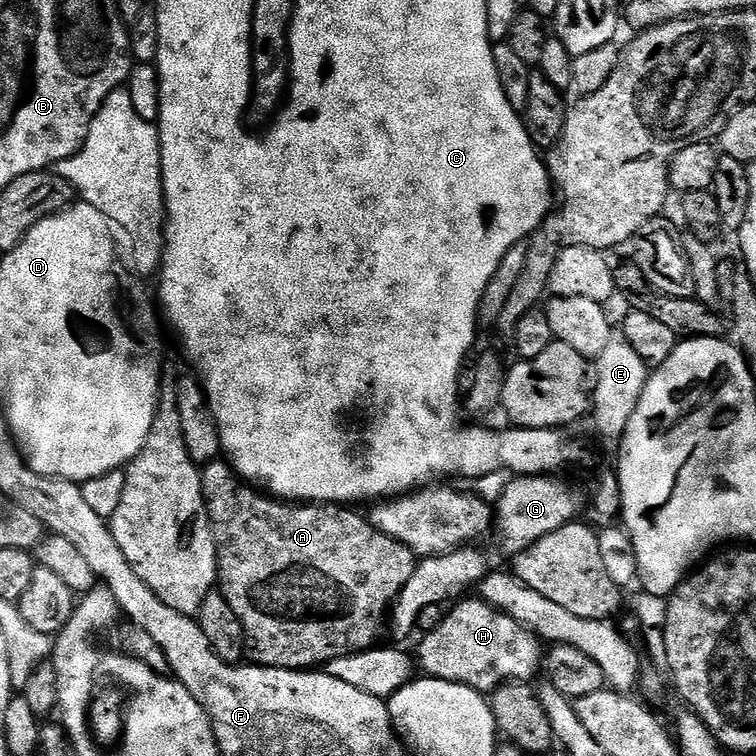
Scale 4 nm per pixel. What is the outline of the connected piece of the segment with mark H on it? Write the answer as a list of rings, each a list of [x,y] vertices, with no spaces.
[[[468,599],[453,603],[444,621],[419,637],[419,671],[421,668],[425,677],[434,680],[465,684],[481,694],[491,694],[509,681],[531,681],[531,676],[542,668],[540,637],[484,600]]]

